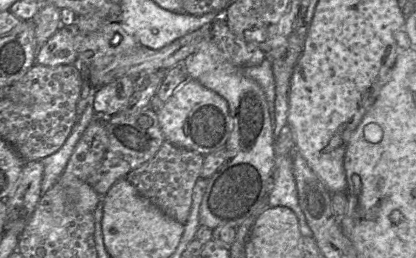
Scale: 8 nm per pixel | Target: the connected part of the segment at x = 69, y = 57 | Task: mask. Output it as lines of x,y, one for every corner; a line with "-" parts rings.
60,27
36,53
36,64
43,66
77,64
77,60
74,27

